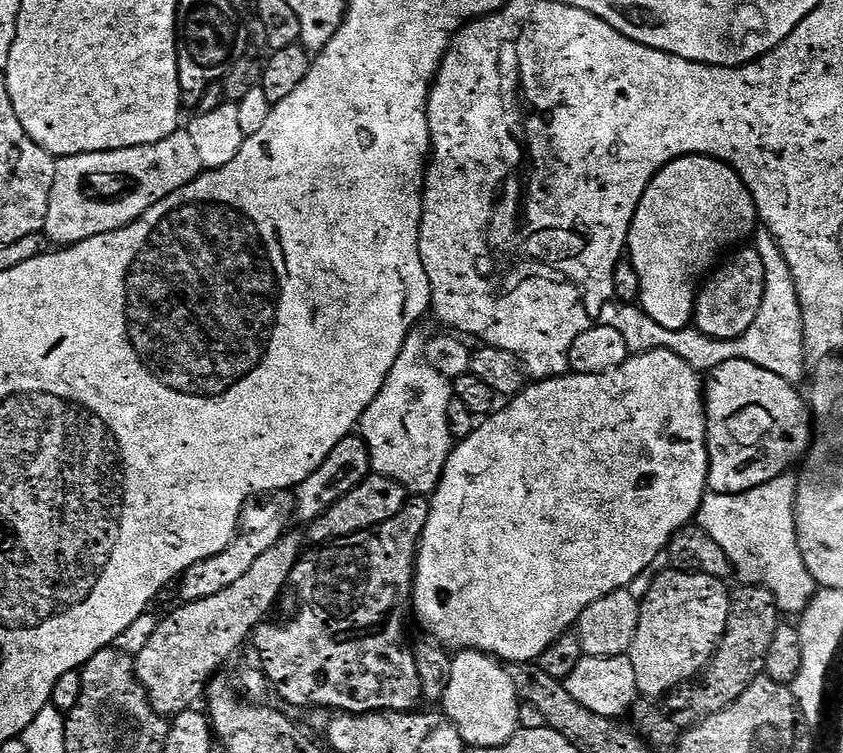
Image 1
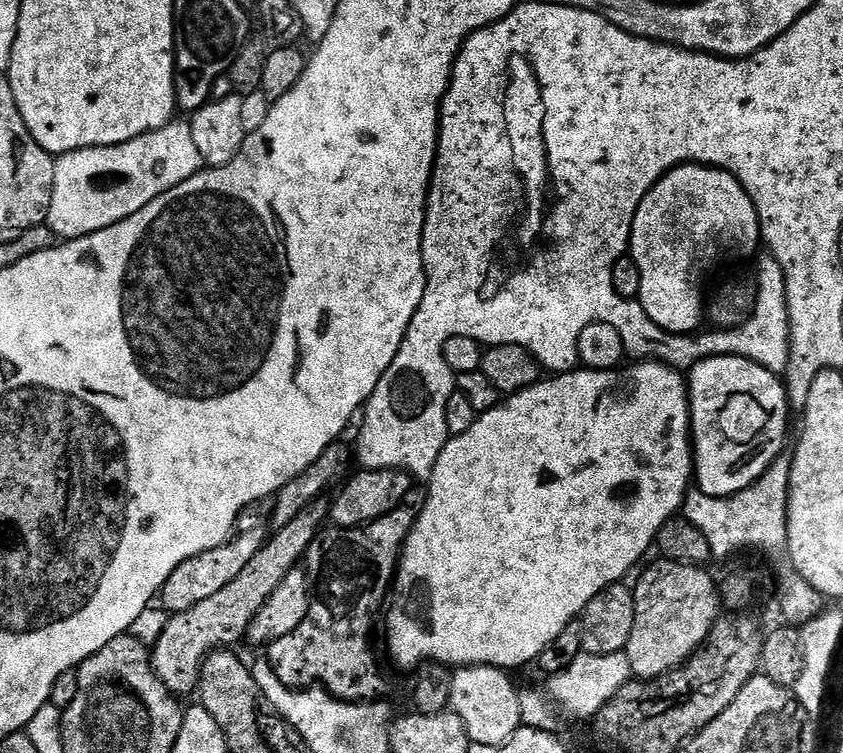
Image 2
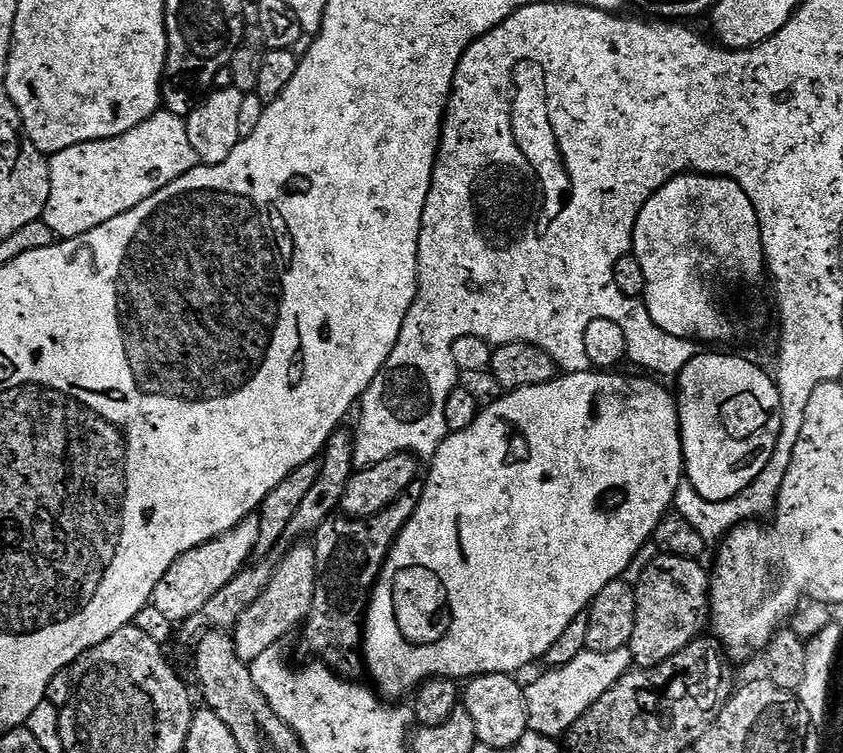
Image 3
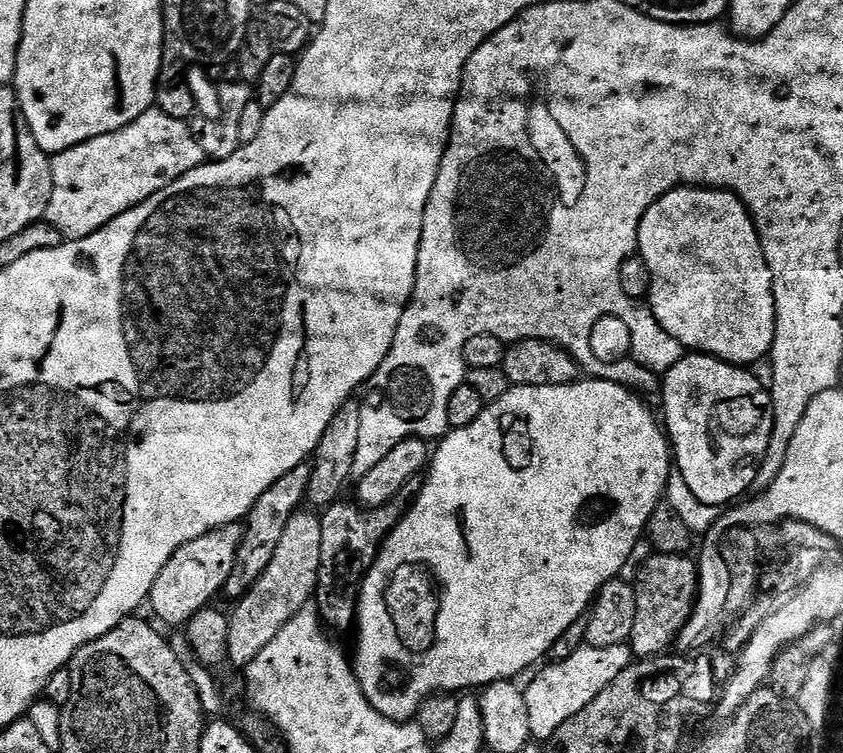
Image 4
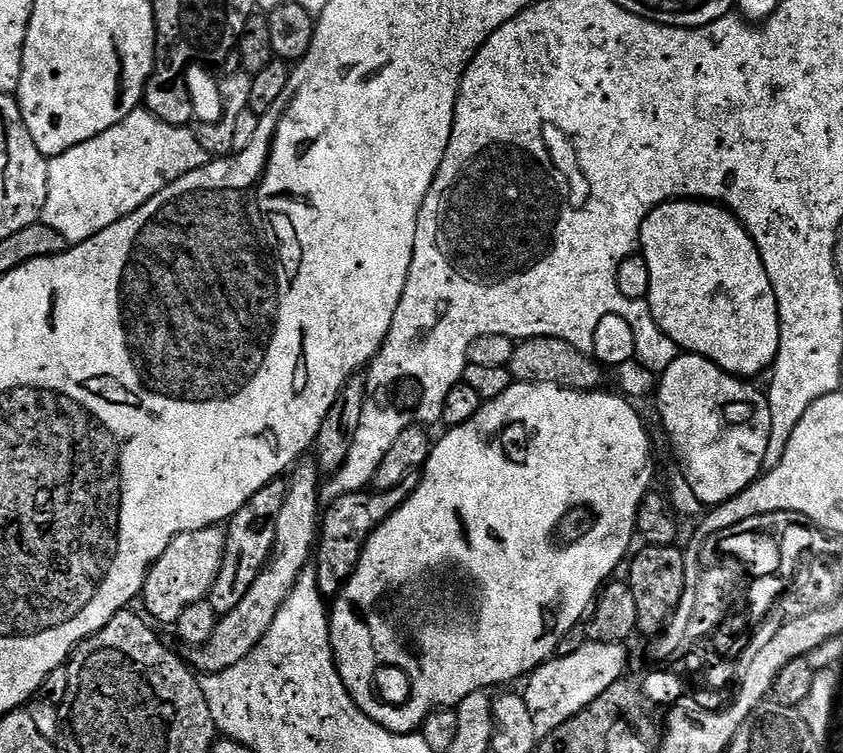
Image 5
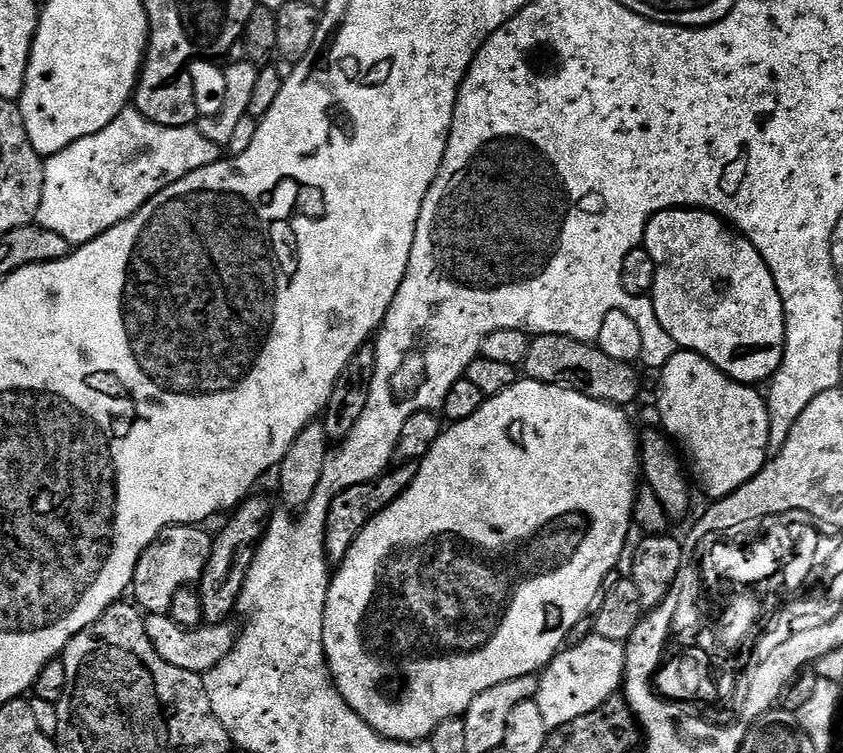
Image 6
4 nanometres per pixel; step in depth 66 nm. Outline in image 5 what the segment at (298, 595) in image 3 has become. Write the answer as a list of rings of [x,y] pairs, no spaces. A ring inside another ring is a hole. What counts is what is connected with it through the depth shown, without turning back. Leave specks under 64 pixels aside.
[[[304,458],[291,469],[287,477],[288,493],[282,510],[278,510],[276,541],[267,564],[258,574],[254,586],[226,615],[219,617],[214,634],[204,644],[195,645],[186,656],[187,663],[197,673],[215,674],[236,666],[258,644],[270,628],[278,610],[296,589],[298,578],[309,567],[318,544],[318,525],[322,519],[322,473],[315,459]]]

